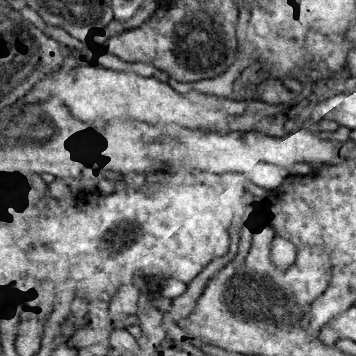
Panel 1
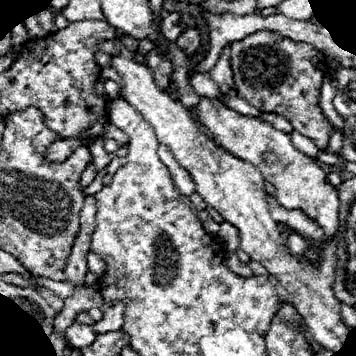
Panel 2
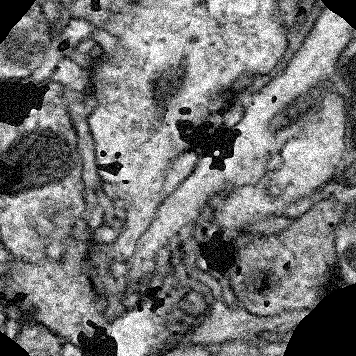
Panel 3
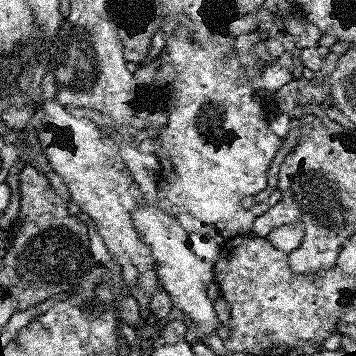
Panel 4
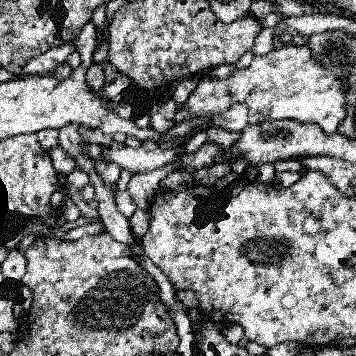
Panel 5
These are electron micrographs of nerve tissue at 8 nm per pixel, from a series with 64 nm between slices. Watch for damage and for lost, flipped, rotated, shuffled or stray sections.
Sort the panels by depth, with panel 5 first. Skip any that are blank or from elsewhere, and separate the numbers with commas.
5, 3, 2, 1, 4

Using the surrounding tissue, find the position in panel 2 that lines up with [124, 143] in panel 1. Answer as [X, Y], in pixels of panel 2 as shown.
[236, 186]

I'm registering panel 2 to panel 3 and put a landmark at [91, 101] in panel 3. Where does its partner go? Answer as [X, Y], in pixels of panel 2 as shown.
[92, 263]

